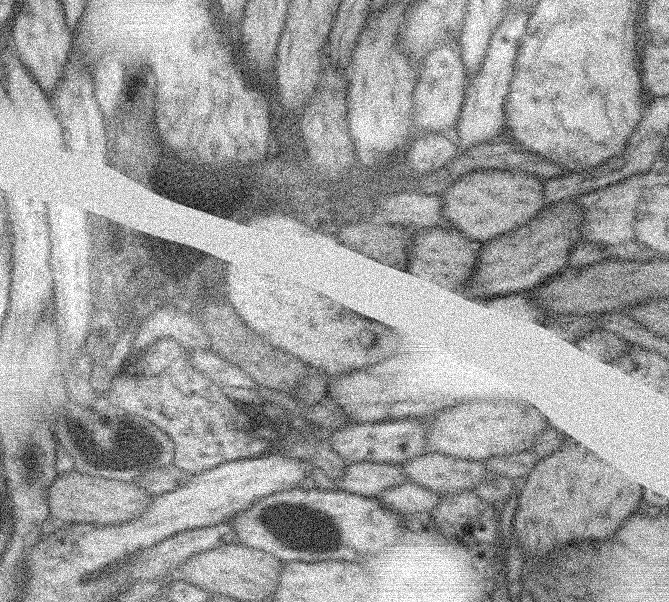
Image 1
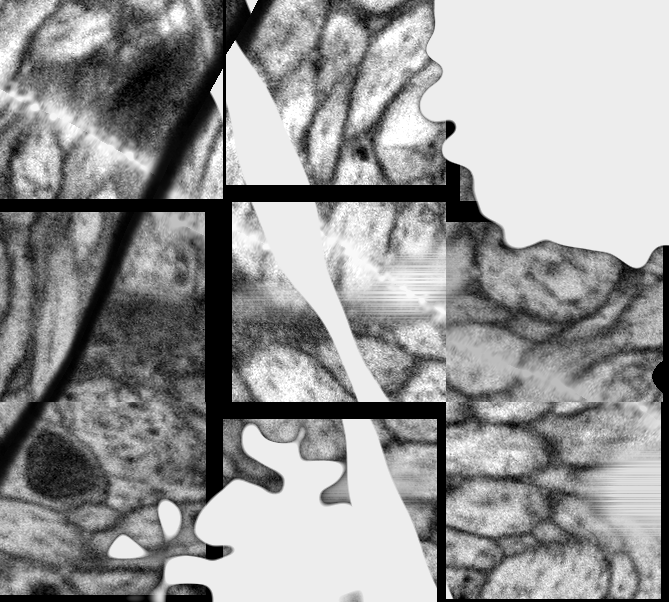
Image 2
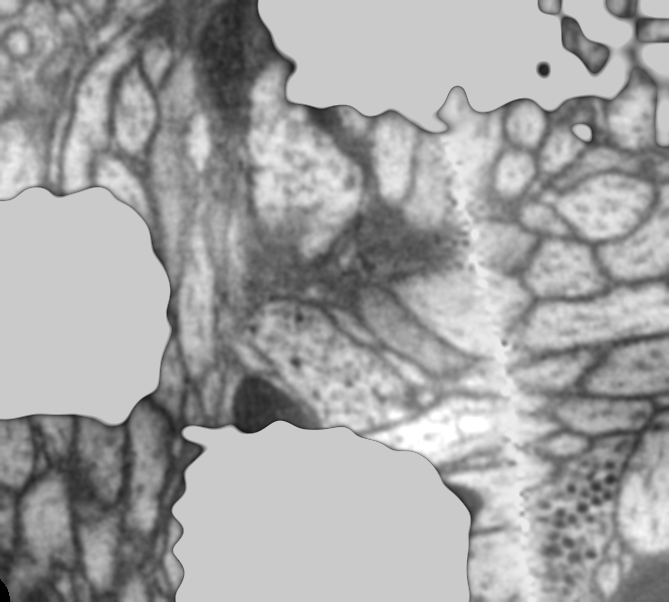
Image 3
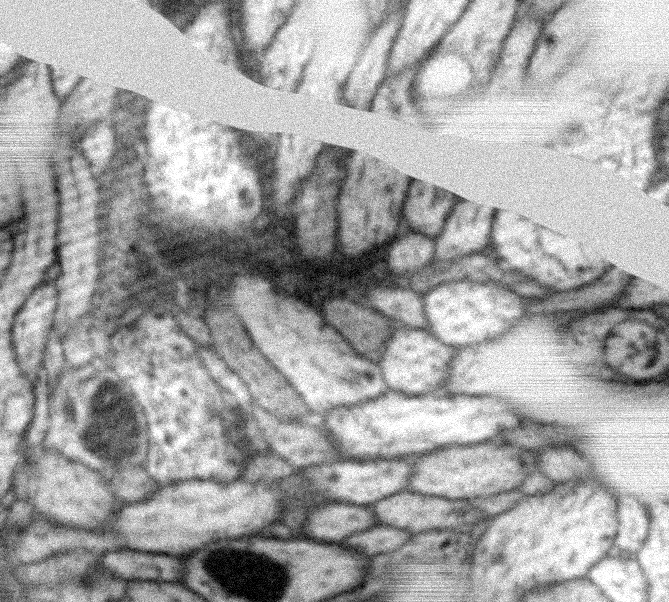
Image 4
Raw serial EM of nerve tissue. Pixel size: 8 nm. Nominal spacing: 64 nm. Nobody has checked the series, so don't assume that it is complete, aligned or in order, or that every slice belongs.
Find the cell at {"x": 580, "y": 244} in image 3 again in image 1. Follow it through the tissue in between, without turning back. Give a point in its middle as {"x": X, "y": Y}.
{"x": 441, "y": 261}

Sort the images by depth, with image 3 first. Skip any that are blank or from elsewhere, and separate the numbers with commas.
3, 2, 4, 1

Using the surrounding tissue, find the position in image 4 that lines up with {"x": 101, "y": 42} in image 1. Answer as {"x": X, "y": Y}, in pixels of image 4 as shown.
{"x": 94, "y": 105}

